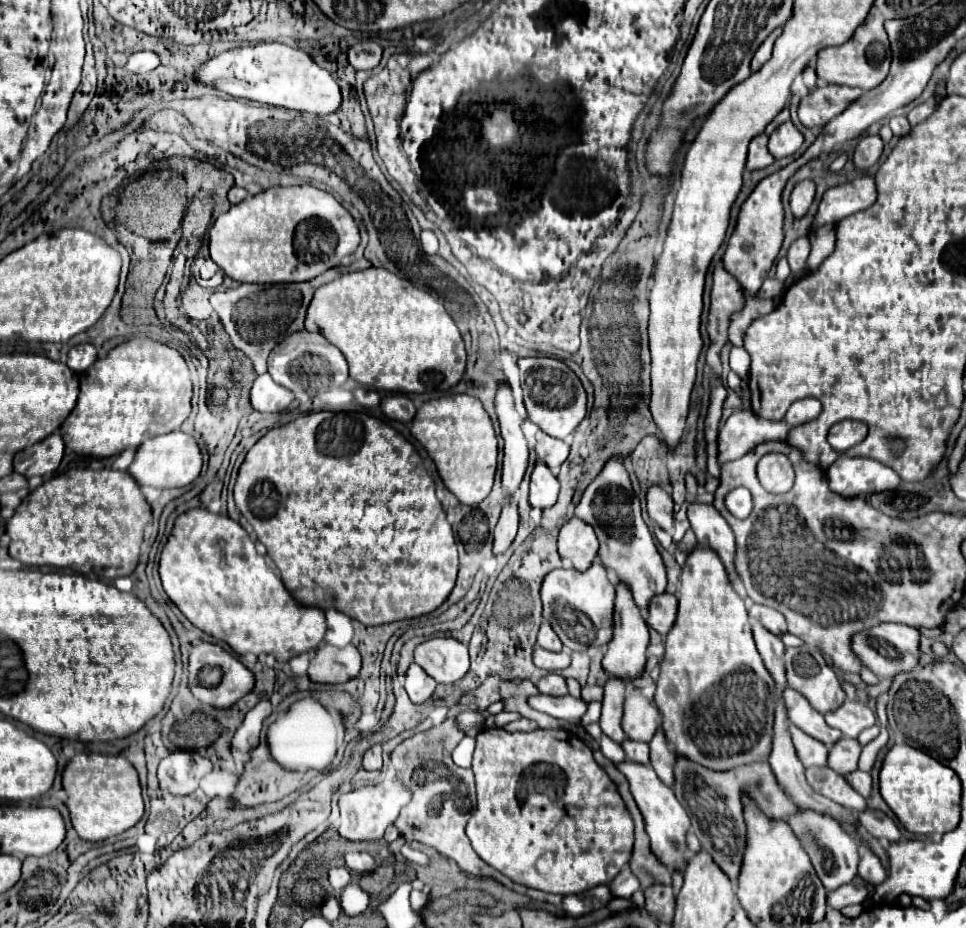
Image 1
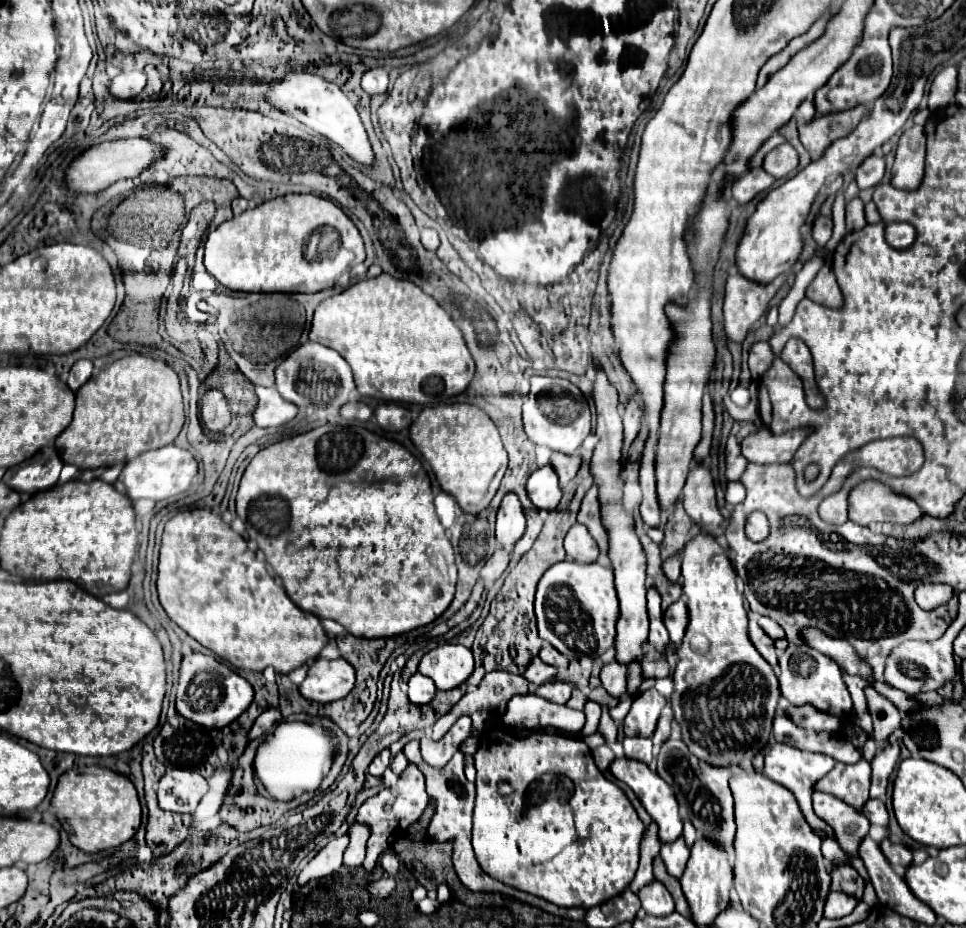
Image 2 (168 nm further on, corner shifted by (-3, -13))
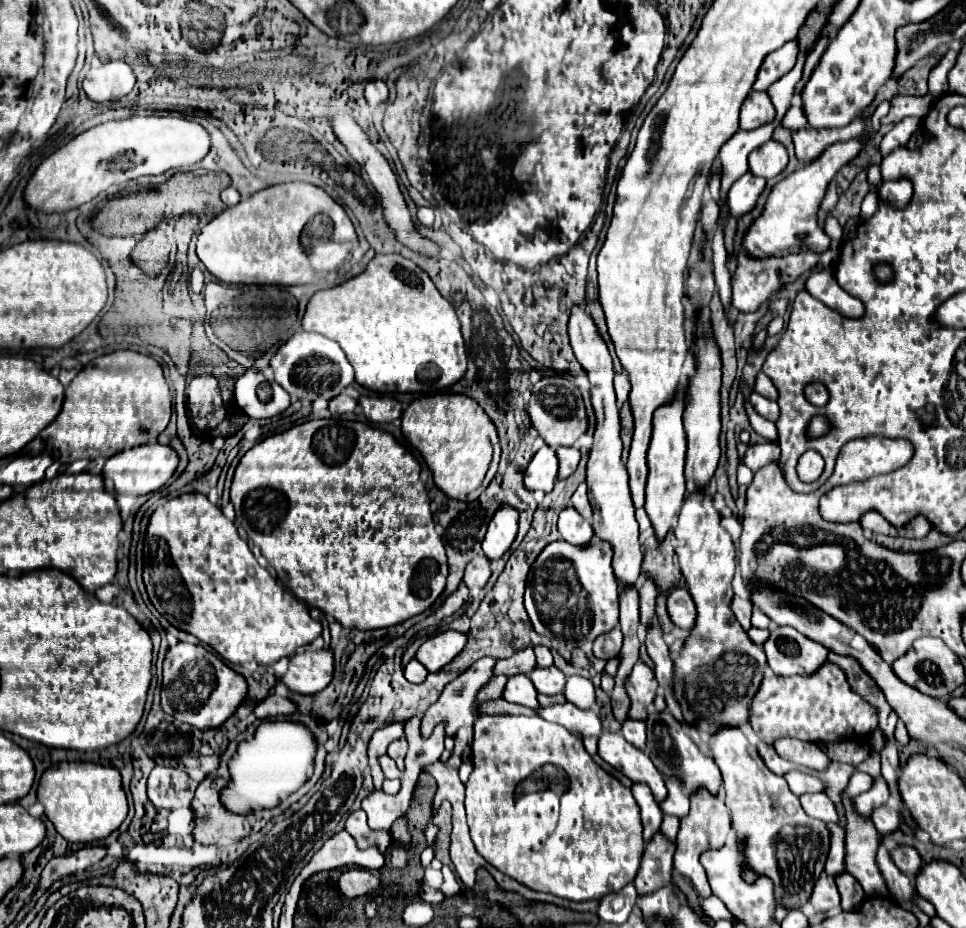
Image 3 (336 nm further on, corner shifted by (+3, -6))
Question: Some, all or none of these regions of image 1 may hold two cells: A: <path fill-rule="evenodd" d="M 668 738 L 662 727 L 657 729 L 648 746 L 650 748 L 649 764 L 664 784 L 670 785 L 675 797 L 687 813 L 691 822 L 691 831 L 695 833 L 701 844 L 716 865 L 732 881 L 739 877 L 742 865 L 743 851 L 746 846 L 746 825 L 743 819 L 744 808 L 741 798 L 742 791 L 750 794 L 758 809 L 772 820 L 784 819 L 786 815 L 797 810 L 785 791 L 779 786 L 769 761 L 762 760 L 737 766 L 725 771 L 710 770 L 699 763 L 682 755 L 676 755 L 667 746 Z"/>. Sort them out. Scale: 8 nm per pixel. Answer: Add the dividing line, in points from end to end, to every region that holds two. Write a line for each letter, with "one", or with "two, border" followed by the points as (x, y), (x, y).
A: two, border (676, 755), (672, 763), (673, 781), (671, 785)

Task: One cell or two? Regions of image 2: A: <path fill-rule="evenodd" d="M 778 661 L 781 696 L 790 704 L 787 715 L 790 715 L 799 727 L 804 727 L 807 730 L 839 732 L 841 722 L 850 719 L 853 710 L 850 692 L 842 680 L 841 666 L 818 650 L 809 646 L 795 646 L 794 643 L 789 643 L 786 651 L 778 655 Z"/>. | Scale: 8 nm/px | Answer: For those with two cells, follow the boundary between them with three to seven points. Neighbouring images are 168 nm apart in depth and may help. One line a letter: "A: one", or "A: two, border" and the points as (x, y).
A: two, border (790, 705), (810, 705), (822, 713), (839, 717), (842, 720)

